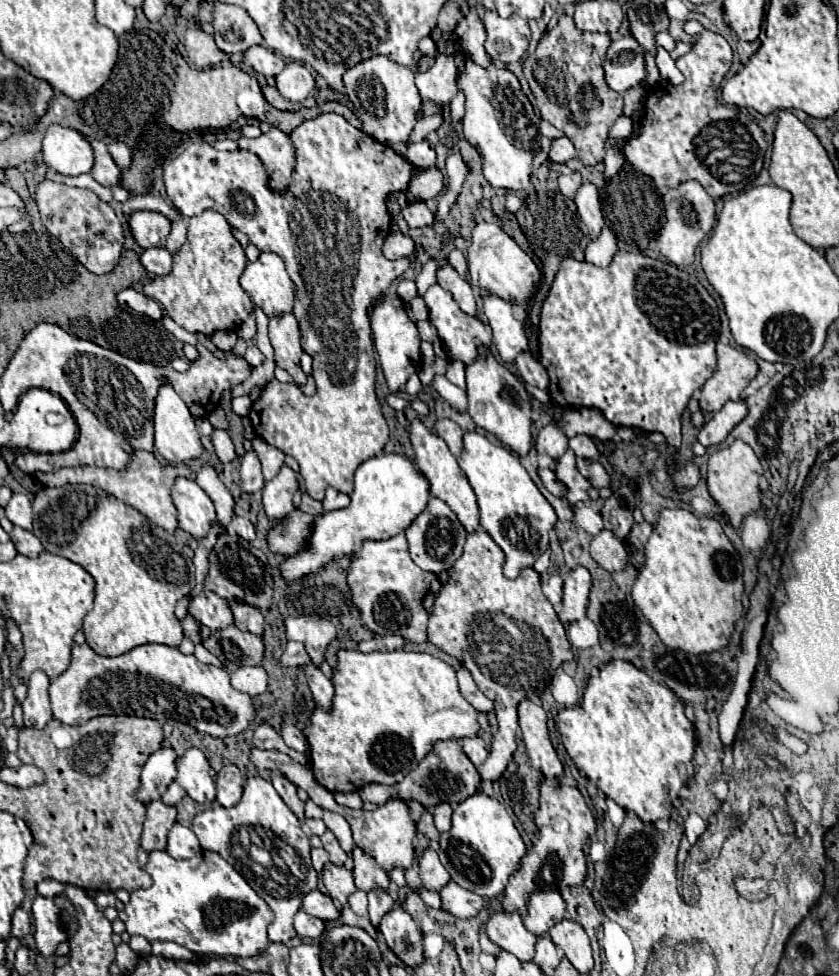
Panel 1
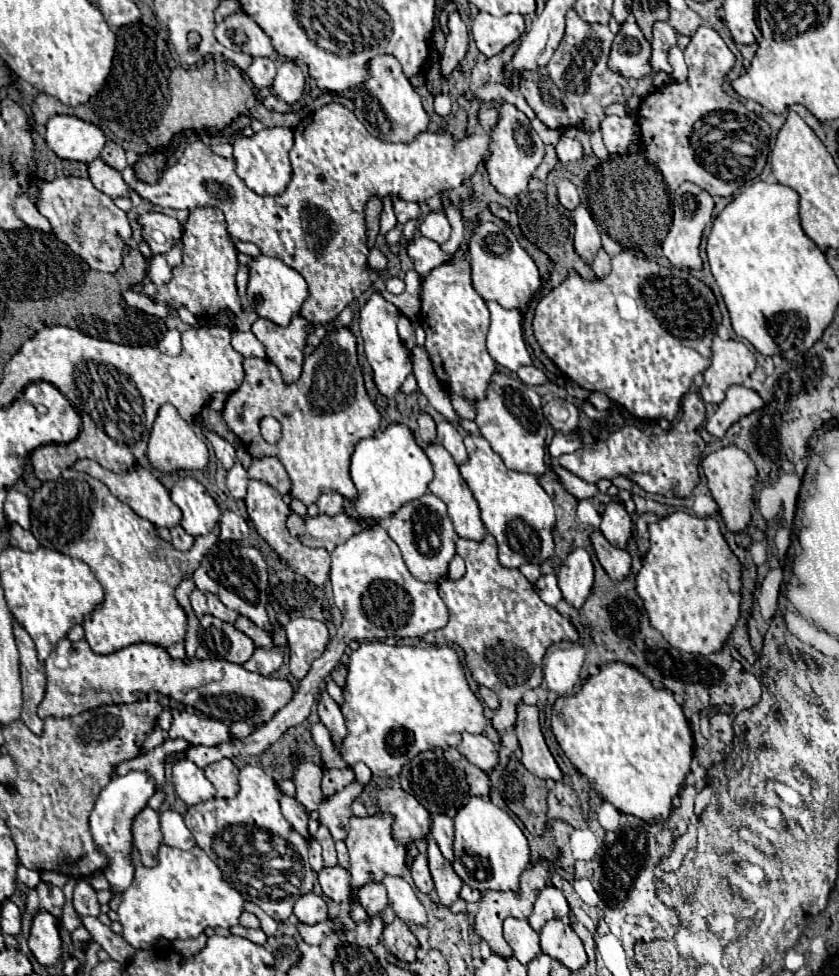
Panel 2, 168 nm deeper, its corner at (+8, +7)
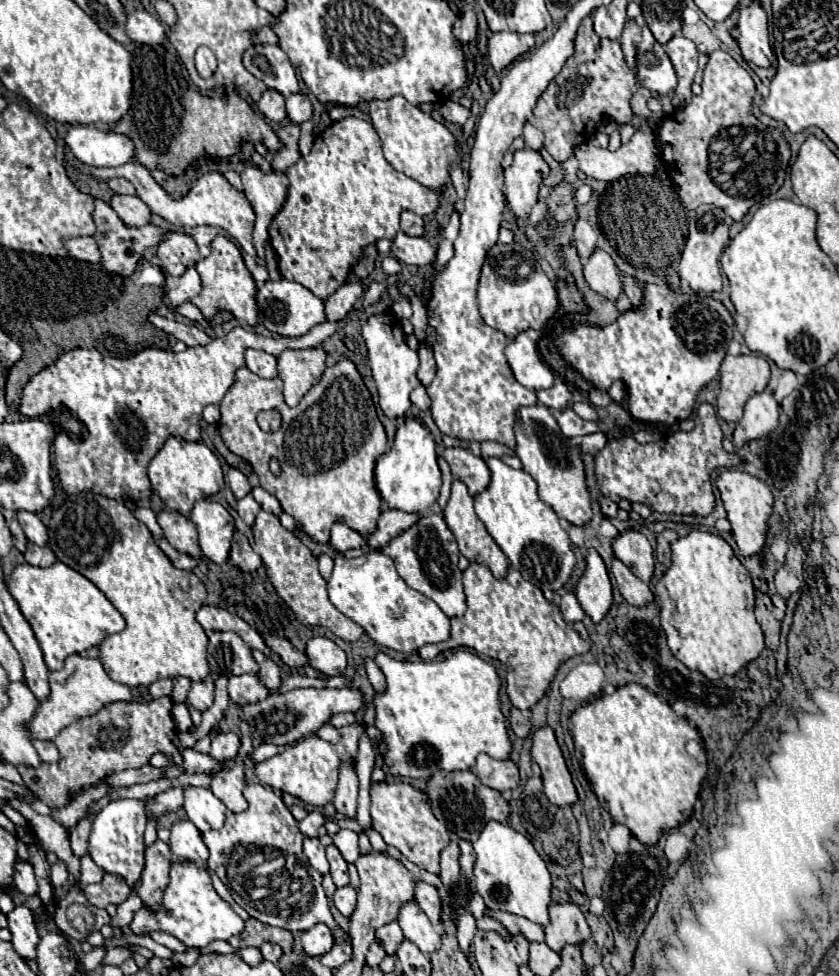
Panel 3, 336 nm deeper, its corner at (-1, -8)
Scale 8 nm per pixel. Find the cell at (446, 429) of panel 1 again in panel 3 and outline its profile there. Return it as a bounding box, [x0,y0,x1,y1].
[442,447,490,495]

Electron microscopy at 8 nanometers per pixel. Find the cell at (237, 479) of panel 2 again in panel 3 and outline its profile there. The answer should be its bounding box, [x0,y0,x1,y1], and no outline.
[236,495,260,527]

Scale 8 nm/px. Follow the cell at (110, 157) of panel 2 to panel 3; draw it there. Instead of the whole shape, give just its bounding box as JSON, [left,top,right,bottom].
[108,179,136,195]

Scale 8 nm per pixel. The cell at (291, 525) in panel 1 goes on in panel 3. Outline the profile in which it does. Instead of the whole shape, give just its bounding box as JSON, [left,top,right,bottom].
[366,509,420,549]

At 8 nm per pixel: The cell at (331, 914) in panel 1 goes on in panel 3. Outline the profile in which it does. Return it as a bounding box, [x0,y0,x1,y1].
[302,923,334,957]

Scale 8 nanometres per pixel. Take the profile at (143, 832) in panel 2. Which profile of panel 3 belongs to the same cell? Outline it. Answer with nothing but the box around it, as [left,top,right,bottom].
[138,841,172,911]

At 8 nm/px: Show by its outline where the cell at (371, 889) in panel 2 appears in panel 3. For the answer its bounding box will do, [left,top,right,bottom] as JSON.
[376,921,404,955]

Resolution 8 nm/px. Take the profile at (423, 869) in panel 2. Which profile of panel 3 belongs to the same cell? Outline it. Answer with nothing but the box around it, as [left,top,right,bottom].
[414,881,442,923]

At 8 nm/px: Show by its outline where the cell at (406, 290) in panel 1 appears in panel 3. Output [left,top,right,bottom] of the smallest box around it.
[392,299,412,319]

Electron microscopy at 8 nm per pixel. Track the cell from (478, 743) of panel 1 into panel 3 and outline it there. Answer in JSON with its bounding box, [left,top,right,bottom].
[474,753,520,791]

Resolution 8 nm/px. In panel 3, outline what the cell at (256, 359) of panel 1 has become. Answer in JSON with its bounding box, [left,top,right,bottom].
[246,349,278,379]

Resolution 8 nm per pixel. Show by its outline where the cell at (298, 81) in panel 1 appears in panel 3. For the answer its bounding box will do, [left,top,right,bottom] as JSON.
[286,93,312,125]

